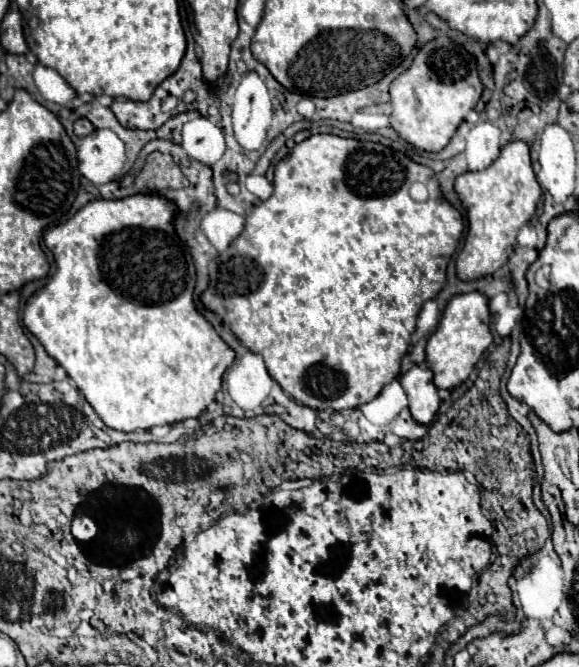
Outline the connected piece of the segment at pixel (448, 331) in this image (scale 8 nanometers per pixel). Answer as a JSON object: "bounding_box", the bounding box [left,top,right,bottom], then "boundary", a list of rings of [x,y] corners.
{"bounding_box":[427,292,491,388],"boundary":[[[467,292],[457,294],[447,304],[443,318],[437,326],[437,330],[427,340],[427,366],[433,370],[433,382],[437,388],[455,388],[475,368],[475,364],[481,360],[483,352],[491,346],[491,310],[489,310],[489,298],[481,292]]]}

